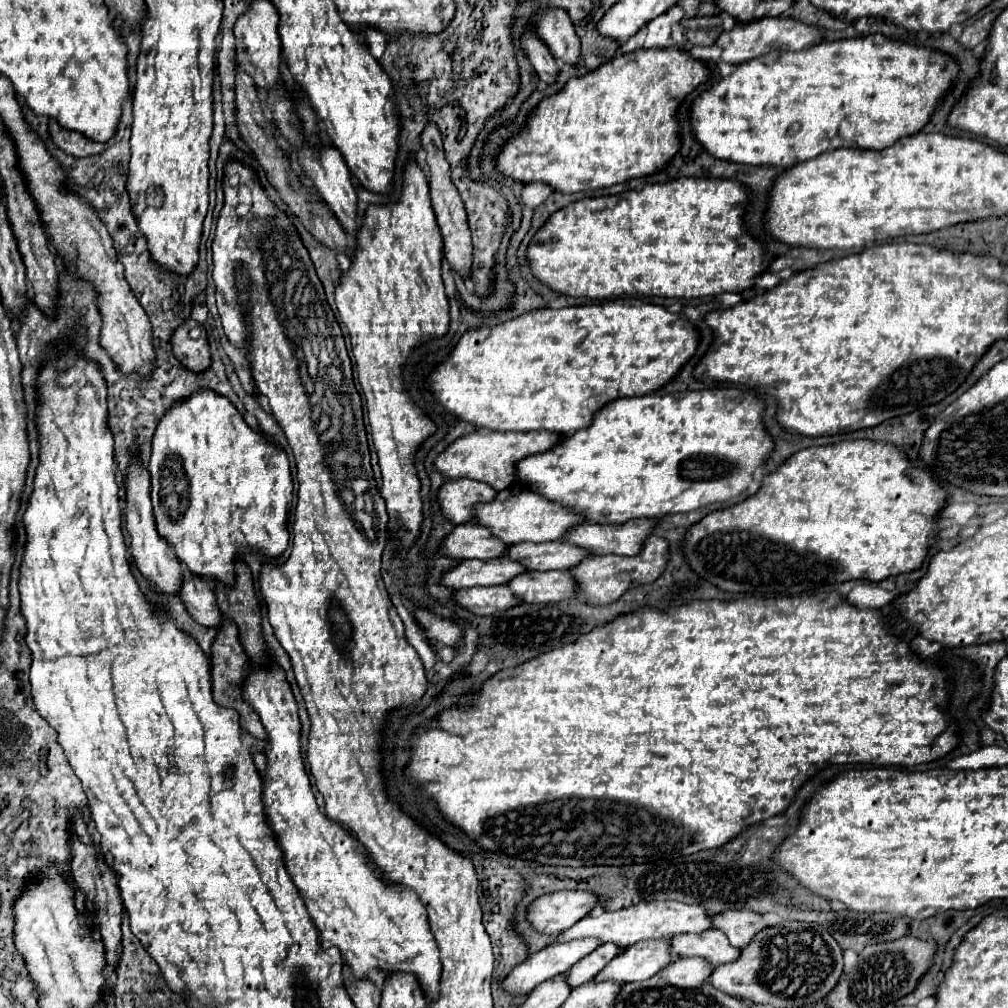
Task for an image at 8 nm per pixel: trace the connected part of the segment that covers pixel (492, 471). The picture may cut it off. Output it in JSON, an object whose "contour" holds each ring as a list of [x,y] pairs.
{"contour":[[[475,431],[471,435],[457,439],[453,445],[449,445],[445,449],[445,453],[441,453],[435,459],[435,467],[437,467],[437,471],[441,471],[449,479],[467,477],[467,479],[489,483],[493,489],[503,491],[503,489],[517,483],[515,465],[521,459],[535,455],[535,453],[543,453],[543,451],[555,447],[559,441],[561,441],[561,435],[547,433],[547,431],[527,431],[527,433],[519,433],[519,431],[505,431],[505,433]]]}

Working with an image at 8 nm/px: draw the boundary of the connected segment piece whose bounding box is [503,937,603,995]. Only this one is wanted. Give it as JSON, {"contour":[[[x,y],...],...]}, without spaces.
{"contour":[[[589,937],[589,939],[577,939],[577,941],[565,941],[565,943],[553,943],[537,953],[533,953],[525,963],[517,965],[507,979],[503,981],[505,991],[517,995],[517,993],[531,993],[539,983],[559,975],[567,973],[575,961],[581,961],[587,957],[587,953],[593,953],[603,941]]]}

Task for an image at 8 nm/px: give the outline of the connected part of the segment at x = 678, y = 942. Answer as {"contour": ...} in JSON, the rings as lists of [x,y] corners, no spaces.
{"contour":[[[709,929],[709,933],[699,933],[699,935],[675,935],[671,937],[671,949],[681,955],[681,957],[703,957],[709,963],[723,965],[727,961],[737,961],[739,959],[739,949],[731,947],[727,937],[717,931],[717,929]]]}

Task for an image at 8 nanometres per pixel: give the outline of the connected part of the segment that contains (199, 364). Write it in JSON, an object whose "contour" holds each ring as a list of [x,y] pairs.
{"contour":[[[187,321],[173,335],[173,353],[185,365],[185,369],[203,373],[211,365],[211,353],[207,345],[205,327],[197,321]]]}

